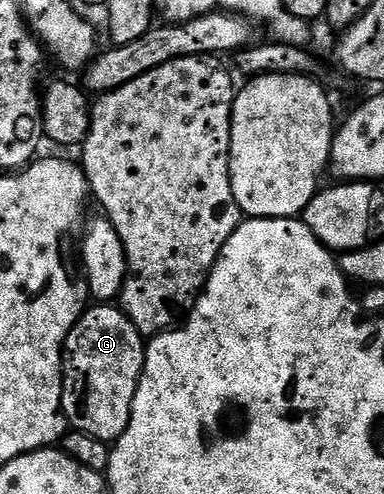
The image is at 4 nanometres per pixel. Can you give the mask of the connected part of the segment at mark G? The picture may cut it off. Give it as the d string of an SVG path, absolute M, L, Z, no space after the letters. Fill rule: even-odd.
M95 304L90 308L83 311L83 315L79 317L79 323L77 323L73 329L69 332L67 342L63 345L63 415L67 418L68 427L72 431L79 431L89 435L89 437L96 438L99 441L106 442L108 444L114 444L118 442L119 437L125 432L125 428L129 424L131 419L131 409L133 408L133 396L137 392L139 387L139 381L143 375L143 361L147 355L145 349L144 335L140 334L139 330L134 326L122 309L115 304Z

